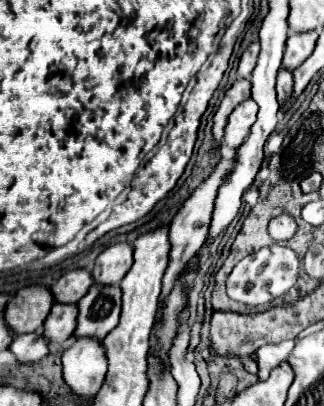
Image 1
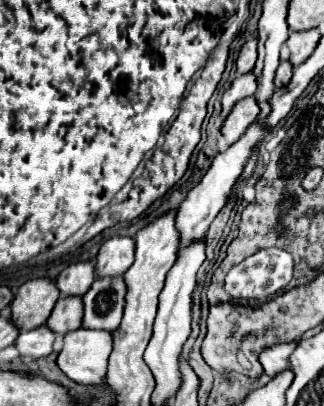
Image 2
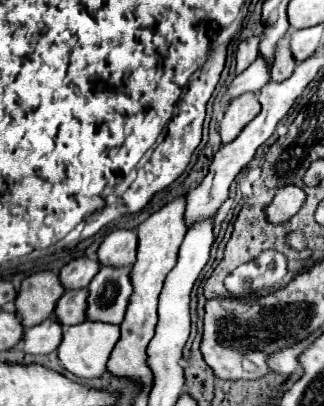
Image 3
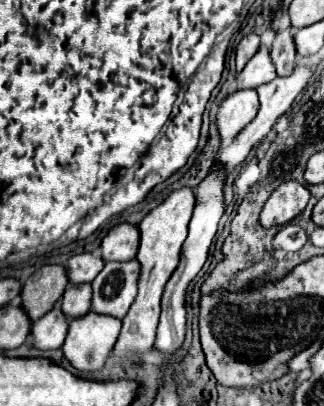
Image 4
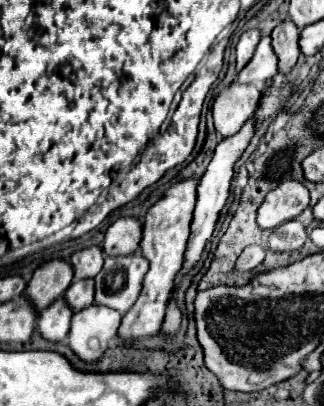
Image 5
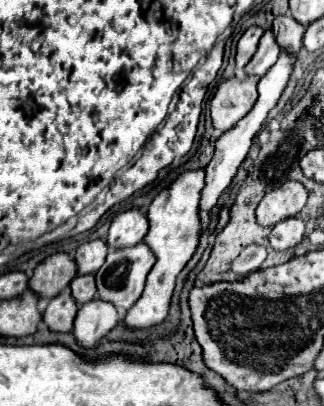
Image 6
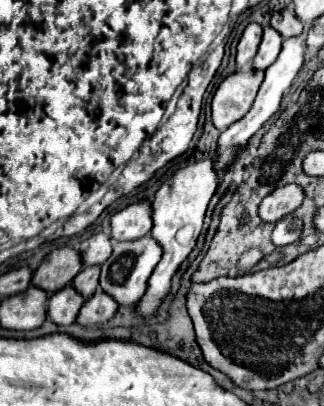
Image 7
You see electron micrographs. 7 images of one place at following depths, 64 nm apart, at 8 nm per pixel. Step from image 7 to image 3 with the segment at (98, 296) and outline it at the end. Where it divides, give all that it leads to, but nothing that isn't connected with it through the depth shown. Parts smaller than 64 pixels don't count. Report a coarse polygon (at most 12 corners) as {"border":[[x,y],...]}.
{"border":[[86,320],[64,330],[58,358],[78,378],[98,378],[118,324]]}

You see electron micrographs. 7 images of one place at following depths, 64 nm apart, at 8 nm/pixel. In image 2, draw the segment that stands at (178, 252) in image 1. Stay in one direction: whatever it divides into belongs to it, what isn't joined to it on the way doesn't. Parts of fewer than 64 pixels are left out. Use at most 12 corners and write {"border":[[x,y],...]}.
{"border":[[256,124],[216,154],[176,216],[180,248],[206,236],[256,140]]}

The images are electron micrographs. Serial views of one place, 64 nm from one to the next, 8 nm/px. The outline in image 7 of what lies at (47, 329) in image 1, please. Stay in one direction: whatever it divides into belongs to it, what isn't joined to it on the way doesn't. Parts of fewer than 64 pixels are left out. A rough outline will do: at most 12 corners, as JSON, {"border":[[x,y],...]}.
{"border":[[100,266],[80,270],[72,284],[88,300],[98,288]]}

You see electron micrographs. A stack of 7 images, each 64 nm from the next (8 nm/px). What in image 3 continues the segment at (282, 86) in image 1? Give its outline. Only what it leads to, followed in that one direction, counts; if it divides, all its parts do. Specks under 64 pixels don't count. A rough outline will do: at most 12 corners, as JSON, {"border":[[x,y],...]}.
{"border":[[288,40],[276,46],[270,70],[274,82],[286,80],[294,72],[296,60]]}

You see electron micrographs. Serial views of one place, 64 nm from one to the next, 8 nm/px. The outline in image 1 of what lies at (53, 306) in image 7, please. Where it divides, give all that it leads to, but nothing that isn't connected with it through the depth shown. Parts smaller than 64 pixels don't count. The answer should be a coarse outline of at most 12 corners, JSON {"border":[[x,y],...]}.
{"border":[[20,334],[10,344],[18,362],[38,362],[48,350],[40,334]]}

